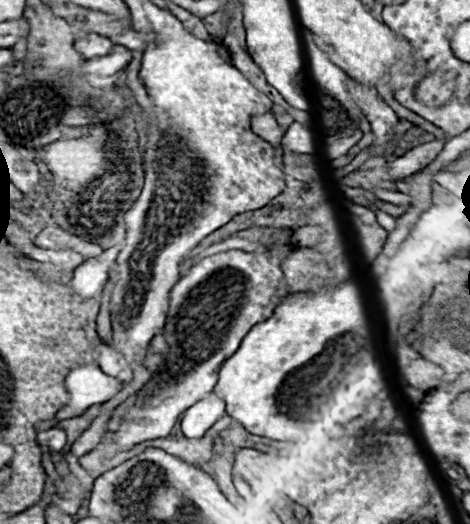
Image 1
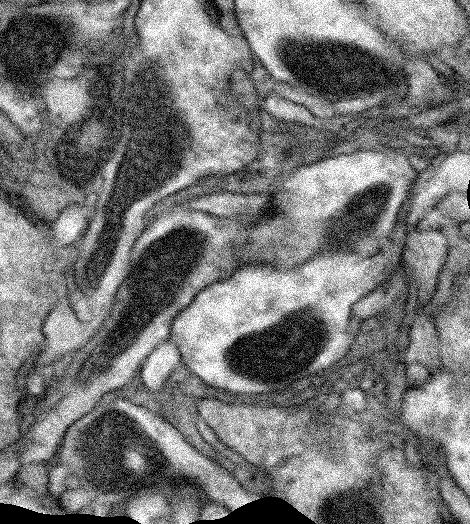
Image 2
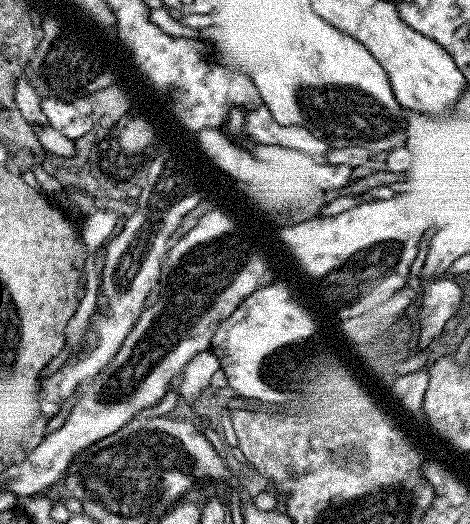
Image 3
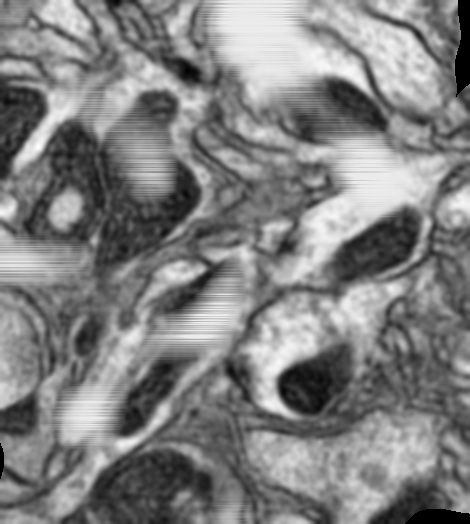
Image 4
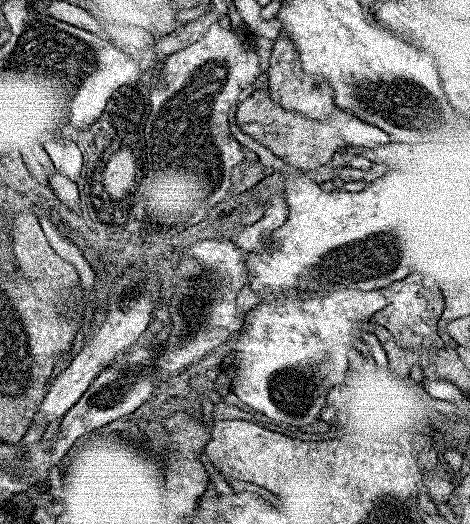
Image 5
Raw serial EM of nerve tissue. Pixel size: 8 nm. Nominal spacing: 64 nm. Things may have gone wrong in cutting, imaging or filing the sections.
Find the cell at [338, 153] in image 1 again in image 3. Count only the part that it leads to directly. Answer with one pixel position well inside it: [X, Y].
[340, 156]

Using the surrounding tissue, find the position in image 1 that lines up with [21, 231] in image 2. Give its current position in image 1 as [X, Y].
[34, 292]

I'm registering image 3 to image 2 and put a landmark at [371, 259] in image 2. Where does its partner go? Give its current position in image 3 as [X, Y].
[364, 314]

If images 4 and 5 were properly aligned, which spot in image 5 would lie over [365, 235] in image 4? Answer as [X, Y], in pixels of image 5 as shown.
[354, 242]

